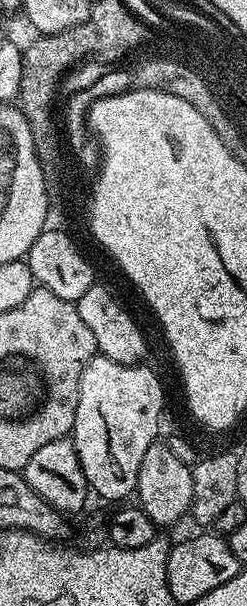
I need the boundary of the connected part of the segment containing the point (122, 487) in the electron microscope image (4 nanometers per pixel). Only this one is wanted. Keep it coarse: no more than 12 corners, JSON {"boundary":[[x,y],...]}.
{"boundary":[[97,354],[73,429],[88,489],[135,492],[163,384]]}

